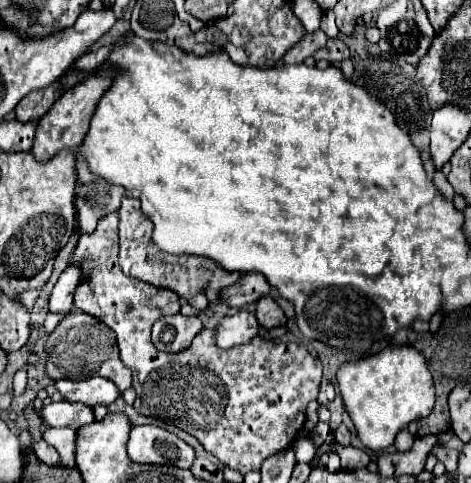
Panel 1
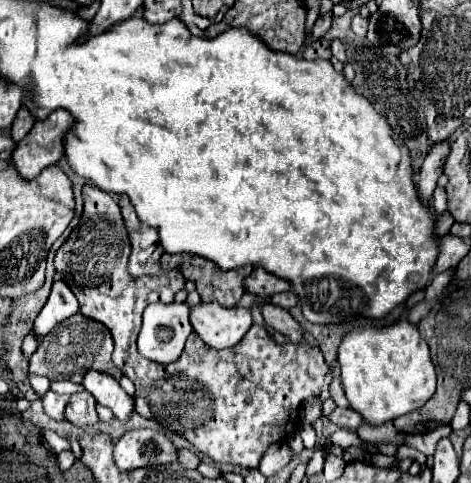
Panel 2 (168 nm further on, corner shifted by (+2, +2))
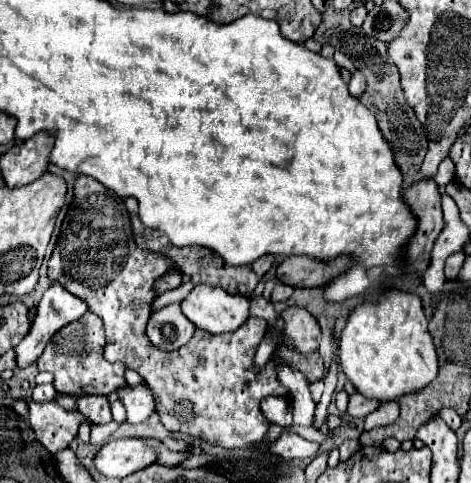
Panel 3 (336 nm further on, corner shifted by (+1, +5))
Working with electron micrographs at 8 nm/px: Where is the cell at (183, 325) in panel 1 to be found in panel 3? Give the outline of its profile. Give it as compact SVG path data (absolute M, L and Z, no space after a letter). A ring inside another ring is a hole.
M176 301L152 313L146 327L146 337L154 347L162 351L174 351L192 339L194 329L196 327L184 317L180 301Z

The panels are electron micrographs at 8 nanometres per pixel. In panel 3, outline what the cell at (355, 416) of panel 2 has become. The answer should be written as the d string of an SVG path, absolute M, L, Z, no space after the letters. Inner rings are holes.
M354 393L354 395L350 395L350 401L348 401L348 411L346 411L346 415L362 419L362 417L370 415L372 411L376 411L376 407L378 407L378 405L380 405L378 401L368 401L368 399L366 399L366 397L362 397L360 393Z

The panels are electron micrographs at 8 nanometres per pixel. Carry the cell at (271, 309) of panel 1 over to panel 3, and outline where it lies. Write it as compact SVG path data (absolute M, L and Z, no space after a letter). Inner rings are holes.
M286 307L280 315L284 323L284 337L292 341L296 351L310 353L318 349L320 327L318 321L302 307Z

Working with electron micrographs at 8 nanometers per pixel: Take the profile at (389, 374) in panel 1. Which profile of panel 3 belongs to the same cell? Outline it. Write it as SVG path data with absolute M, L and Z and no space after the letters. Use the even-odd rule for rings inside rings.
M390 289L378 303L358 305L350 313L346 327L340 335L340 369L352 381L356 391L380 403L398 401L408 393L418 393L424 387L428 387L438 377L438 361L432 335L428 333L428 319L420 305L420 297L414 293L402 293Z

